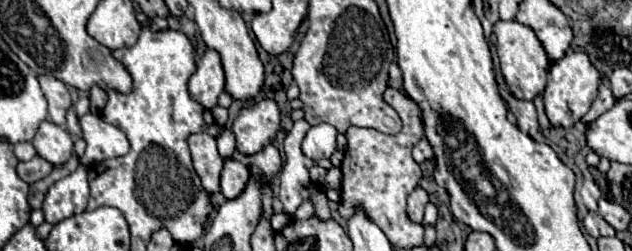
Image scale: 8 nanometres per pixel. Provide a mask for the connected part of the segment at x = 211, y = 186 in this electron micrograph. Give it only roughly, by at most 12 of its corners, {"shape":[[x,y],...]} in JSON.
{"shape":[[189,137],[193,167],[209,193],[217,193],[223,159],[215,137]]}

